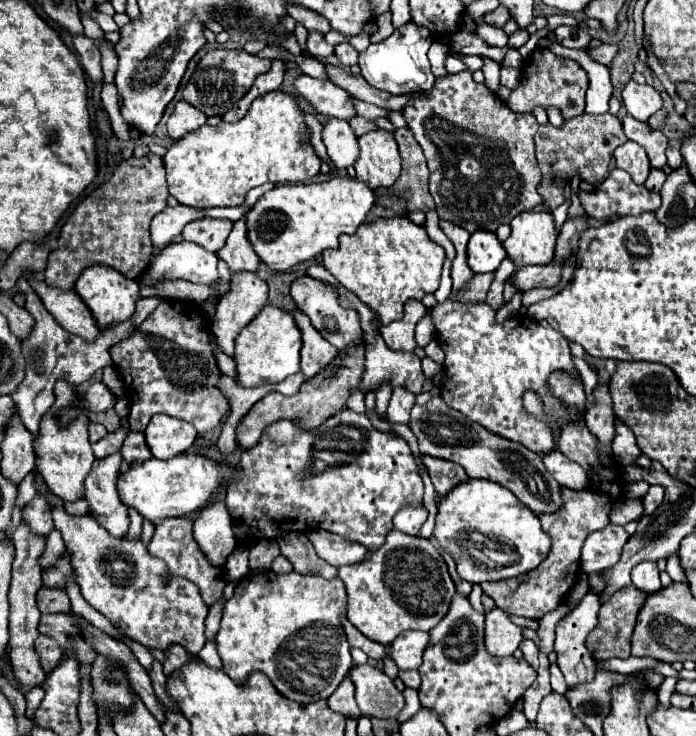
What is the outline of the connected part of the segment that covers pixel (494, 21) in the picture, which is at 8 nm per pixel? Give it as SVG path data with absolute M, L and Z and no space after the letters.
M498 6L494 12L484 16L484 22L492 24L492 26L498 26L498 28L502 28L508 20L510 20L510 10L506 10L504 6Z

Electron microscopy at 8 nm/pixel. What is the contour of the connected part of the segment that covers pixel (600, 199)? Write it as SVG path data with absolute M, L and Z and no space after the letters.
M615 168L609 176L592 192L578 190L582 208L590 212L596 220L606 220L614 216L640 216L661 206L659 193L648 190L646 186L634 184L628 172Z

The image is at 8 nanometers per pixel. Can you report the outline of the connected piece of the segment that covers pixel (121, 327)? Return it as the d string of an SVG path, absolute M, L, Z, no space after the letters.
M22 272L22 276L18 278L18 284L16 288L26 296L26 310L34 316L34 332L30 332L30 340L20 340L20 346L22 346L22 354L26 356L26 378L22 380L20 388L16 388L10 396L12 400L16 402L16 408L20 412L20 418L24 422L24 426L36 436L38 432L38 424L40 424L40 418L46 414L46 410L54 404L54 382L56 378L66 378L70 384L82 384L84 380L88 380L96 370L100 368L106 368L108 364L112 364L110 360L110 352L108 348L124 338L128 338L132 334L132 330L142 324L146 320L146 316L162 302L168 302L166 298L160 298L160 296L152 296L152 298L140 298L138 304L136 304L136 312L132 314L130 320L122 322L122 324L116 324L114 328L110 330L104 330L104 334L88 344L84 342L82 338L66 332L56 320L54 316L50 316L50 312L44 308L40 296L34 292L32 284L30 284L30 272Z

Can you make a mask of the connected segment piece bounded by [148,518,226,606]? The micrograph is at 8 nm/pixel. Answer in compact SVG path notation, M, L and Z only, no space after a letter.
M190 518L162 520L156 526L152 542L148 544L148 552L154 558L160 558L166 564L170 576L182 576L182 578L192 580L200 588L202 600L210 606L210 604L214 604L216 600L222 598L222 592L224 592L224 586L226 586L226 578L222 578L222 570L224 568L222 566L214 566L214 564L208 562L208 558L204 556L204 552L198 546L198 542L194 540L192 526L194 526L194 520L190 520Z

